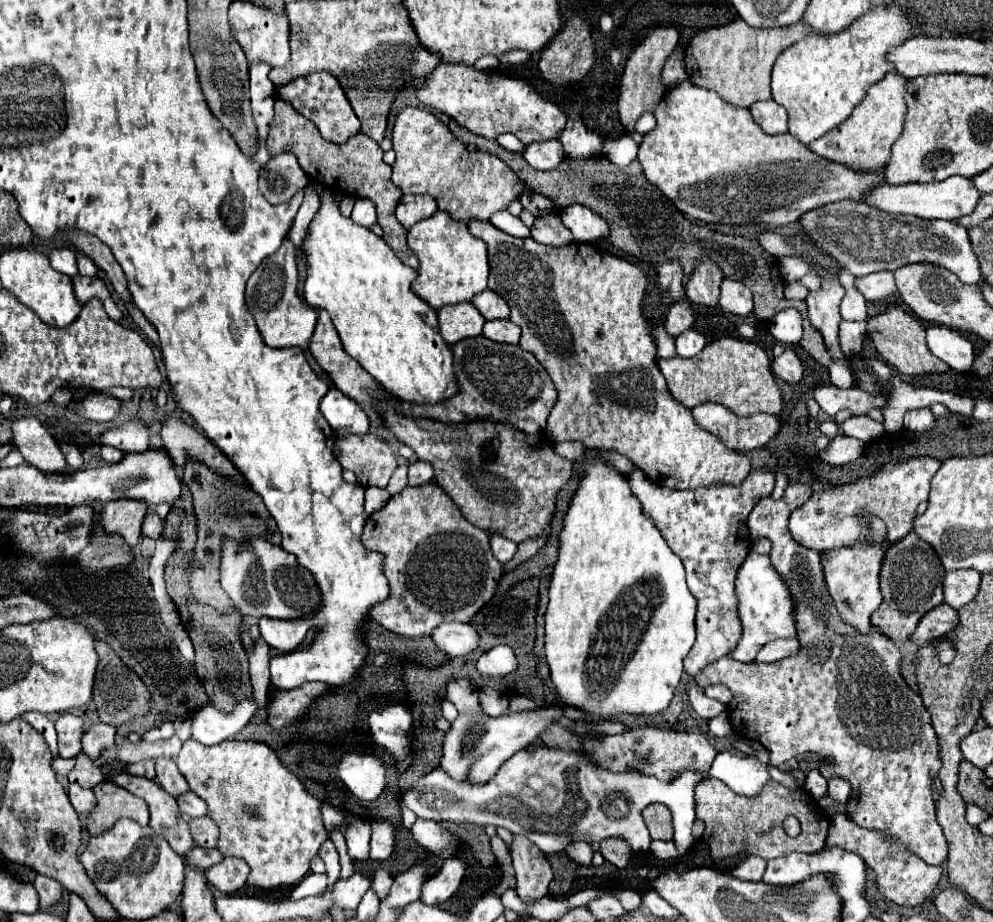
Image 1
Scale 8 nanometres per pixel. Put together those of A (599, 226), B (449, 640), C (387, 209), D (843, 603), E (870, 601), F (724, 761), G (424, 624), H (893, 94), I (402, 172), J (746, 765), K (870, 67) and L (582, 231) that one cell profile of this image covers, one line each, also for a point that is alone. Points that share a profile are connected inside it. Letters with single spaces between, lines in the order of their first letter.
A L
B
C
D E
F J
G
H
I
K

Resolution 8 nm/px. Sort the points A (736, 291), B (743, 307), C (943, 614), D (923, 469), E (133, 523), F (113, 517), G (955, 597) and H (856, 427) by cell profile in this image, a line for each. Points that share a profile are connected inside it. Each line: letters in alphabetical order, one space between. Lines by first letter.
A B
C
D
E F
G
H

